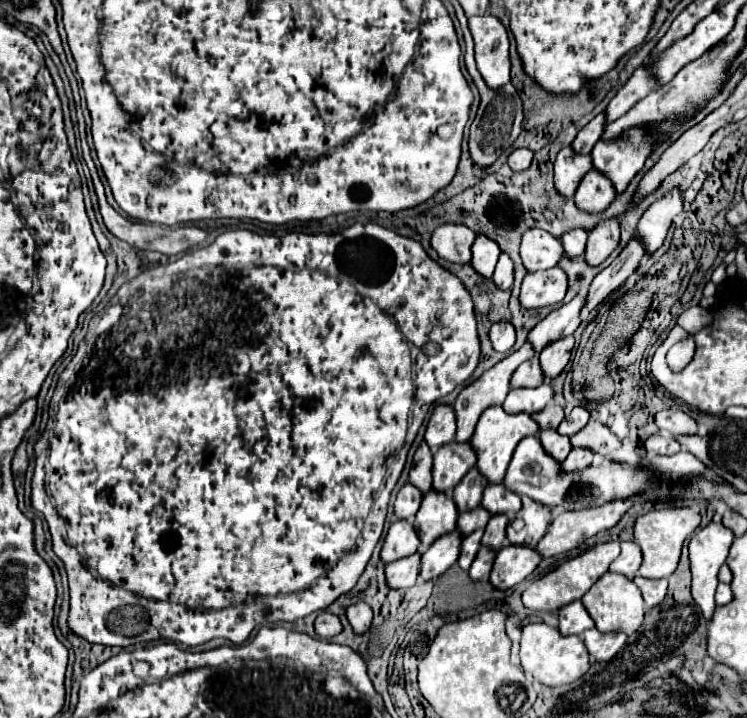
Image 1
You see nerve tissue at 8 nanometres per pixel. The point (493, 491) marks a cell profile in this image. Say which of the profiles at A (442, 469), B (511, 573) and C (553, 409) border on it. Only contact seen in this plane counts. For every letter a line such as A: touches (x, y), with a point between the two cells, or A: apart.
A: apart
B: apart
C: apart

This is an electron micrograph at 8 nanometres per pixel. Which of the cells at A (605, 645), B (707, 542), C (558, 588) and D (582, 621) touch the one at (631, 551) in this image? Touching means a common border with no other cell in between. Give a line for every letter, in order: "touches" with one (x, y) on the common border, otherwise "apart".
A: apart
B: apart
C: touches (614, 560)
D: apart

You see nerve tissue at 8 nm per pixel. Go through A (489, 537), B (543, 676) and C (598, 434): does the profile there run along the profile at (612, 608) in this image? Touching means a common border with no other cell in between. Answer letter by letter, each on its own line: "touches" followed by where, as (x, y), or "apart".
A: apart
B: apart
C: apart

